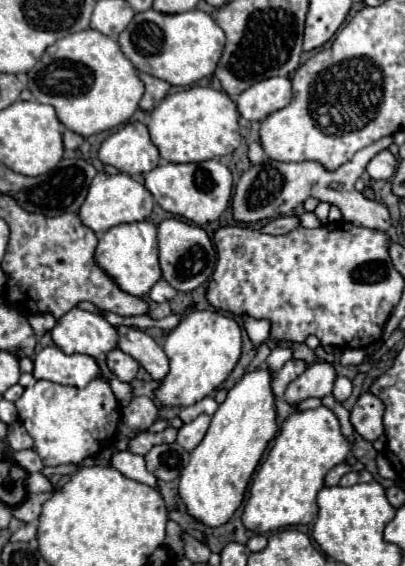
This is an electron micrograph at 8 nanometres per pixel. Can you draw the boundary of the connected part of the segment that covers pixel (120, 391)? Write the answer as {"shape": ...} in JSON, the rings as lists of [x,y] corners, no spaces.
{"shape":[[[97,359],[97,365],[99,365],[99,373],[101,373],[101,377],[109,383],[109,387],[113,389],[117,401],[119,401],[121,405],[129,405],[129,401],[133,399],[133,387],[131,387],[129,383],[125,383],[125,381],[119,381],[119,379],[109,371],[105,359]]]}

